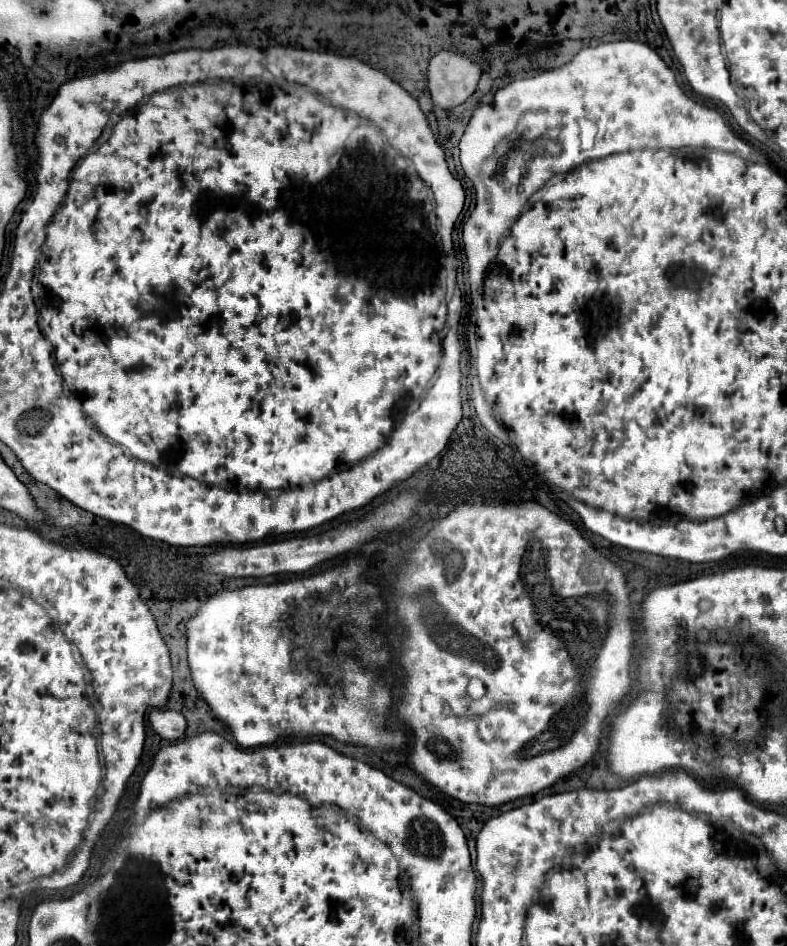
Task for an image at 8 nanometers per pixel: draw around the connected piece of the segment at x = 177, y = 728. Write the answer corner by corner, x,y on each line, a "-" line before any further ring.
154,708
150,712
150,724
152,724
154,732
158,732
164,740
170,740
170,742
180,740
186,730
184,716
176,710
168,710
168,708

